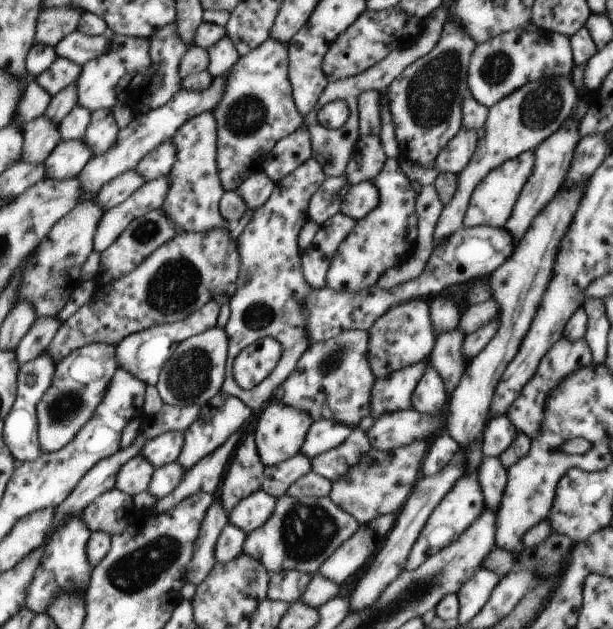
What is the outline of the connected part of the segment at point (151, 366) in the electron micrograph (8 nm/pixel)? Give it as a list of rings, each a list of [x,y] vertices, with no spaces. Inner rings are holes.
[[[216,301],[208,302],[203,308],[190,314],[185,320],[177,322],[158,324],[157,326],[148,326],[145,330],[126,336],[118,345],[116,345],[116,360],[122,370],[126,370],[147,386],[156,386],[160,380],[160,374],[165,363],[172,357],[178,344],[184,342],[192,336],[201,334],[210,328],[217,326],[217,319],[221,305]]]

